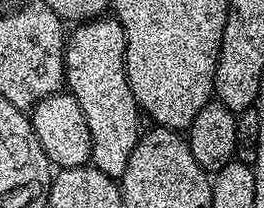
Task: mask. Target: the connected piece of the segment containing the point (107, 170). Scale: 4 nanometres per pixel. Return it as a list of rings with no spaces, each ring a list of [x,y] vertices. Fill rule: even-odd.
[[[115,16],[90,18],[88,22],[74,25],[68,31],[65,39],[65,80],[68,93],[79,100],[79,108],[83,108],[83,116],[87,116],[87,128],[91,128],[92,165],[108,178],[120,179],[143,129],[140,126],[139,107],[133,99],[125,71],[125,29],[119,19]]]

